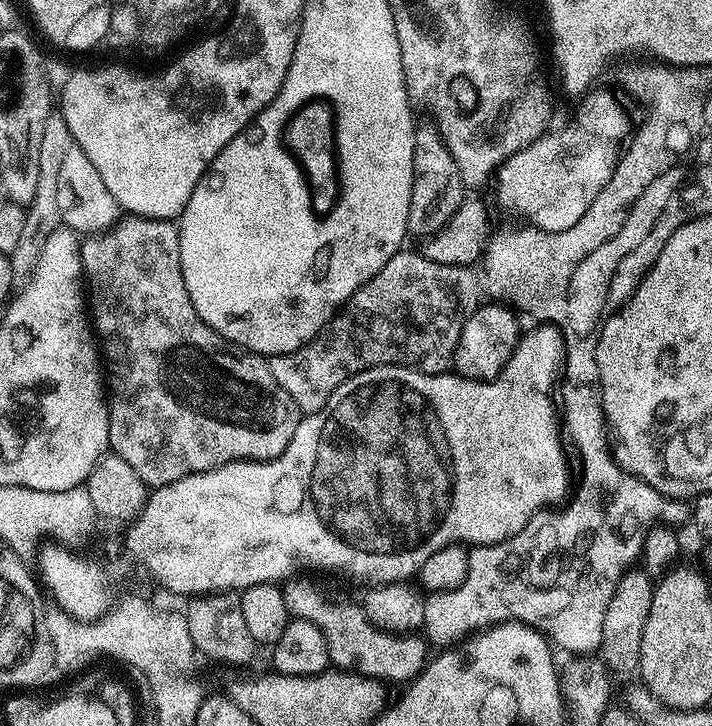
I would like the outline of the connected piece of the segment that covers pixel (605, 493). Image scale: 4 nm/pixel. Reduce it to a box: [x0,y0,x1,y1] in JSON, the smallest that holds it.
[422,468,692,653]

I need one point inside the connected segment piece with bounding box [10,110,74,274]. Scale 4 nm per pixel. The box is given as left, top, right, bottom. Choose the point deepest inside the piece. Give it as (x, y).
(42, 218)

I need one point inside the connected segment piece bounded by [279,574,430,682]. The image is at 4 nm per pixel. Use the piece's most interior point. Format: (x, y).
(354, 644)

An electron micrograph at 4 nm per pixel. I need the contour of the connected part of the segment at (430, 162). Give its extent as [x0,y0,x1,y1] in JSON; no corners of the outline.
[409,127,466,238]

